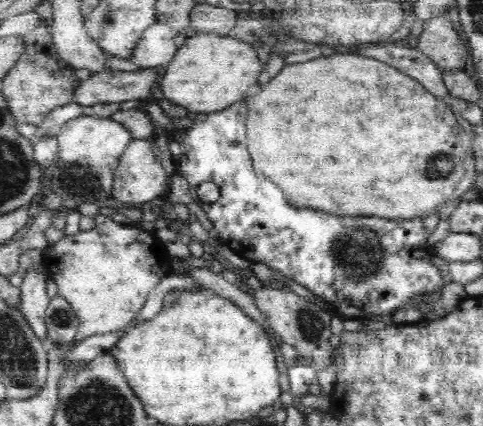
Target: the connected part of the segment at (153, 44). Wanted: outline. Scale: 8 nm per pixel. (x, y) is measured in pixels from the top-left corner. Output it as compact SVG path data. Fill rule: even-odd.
M156 19L143 33L142 36L137 40L135 49L132 51L130 60L131 63L135 63L141 69L142 68L164 68L169 63L174 55L177 53L177 43L175 40L180 35L173 29L167 22Z

